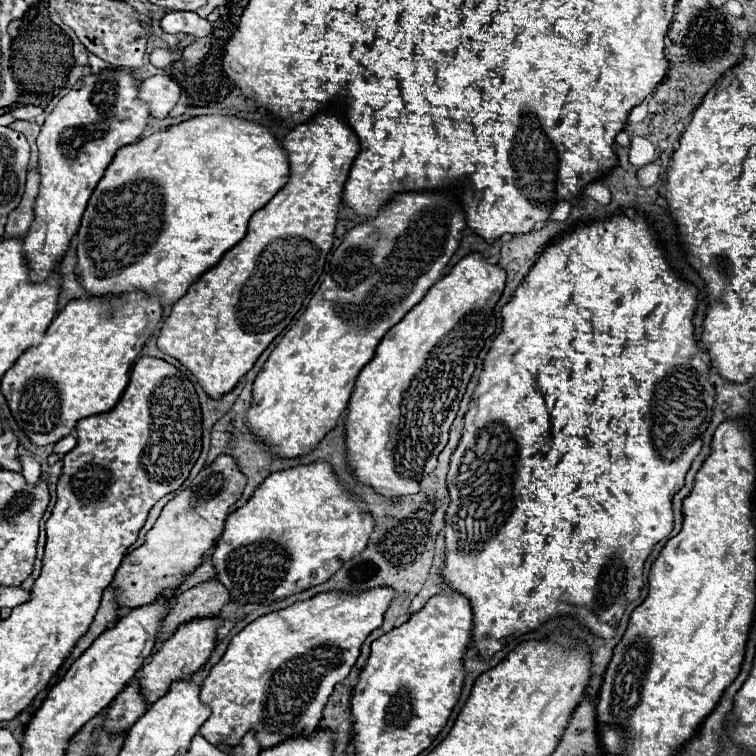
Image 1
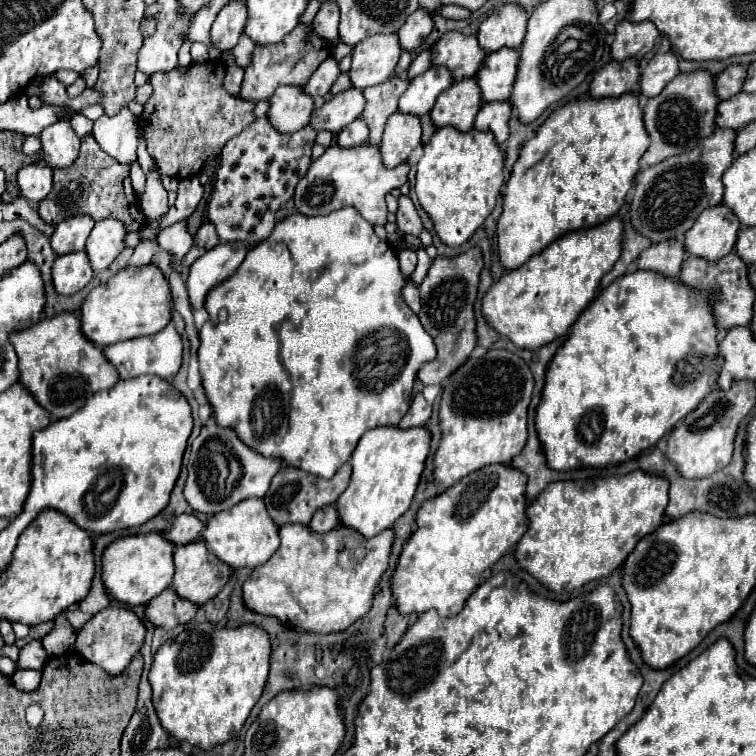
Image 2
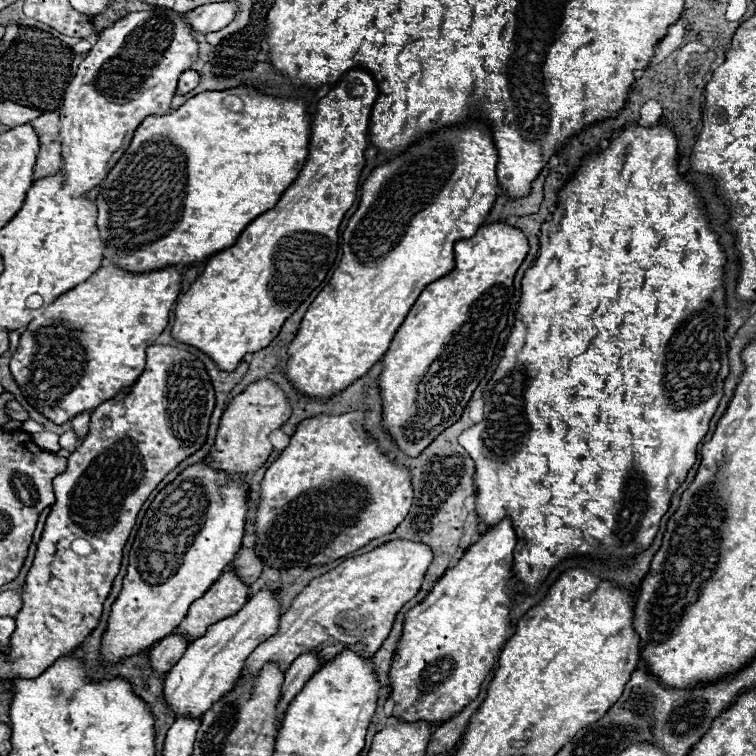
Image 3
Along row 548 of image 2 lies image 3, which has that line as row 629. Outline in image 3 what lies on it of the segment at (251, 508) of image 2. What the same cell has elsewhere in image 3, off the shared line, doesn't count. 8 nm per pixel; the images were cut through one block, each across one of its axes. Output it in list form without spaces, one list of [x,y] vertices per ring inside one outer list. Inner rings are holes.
[[[264,588],[254,594],[246,606],[230,618],[224,618],[208,628],[208,632],[190,642],[184,656],[178,664],[168,672],[164,680],[164,698],[172,708],[172,716],[178,720],[180,716],[196,716],[200,718],[224,692],[230,692],[242,672],[244,660],[250,652],[276,634],[278,618],[280,618],[280,604],[274,598],[276,592]]]

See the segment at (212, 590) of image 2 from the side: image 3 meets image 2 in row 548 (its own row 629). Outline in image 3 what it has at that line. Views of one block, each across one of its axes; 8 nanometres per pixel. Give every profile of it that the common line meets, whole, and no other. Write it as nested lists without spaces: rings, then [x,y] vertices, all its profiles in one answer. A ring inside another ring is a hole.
[[[232,570],[224,572],[202,598],[192,602],[186,618],[174,632],[184,632],[190,642],[196,640],[196,636],[202,636],[216,620],[236,614],[248,602],[246,590],[248,586]]]

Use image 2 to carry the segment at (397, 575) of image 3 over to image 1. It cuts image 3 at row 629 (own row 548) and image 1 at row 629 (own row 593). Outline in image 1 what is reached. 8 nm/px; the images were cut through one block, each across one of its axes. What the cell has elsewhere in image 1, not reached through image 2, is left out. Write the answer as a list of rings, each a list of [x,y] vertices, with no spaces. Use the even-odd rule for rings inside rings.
[[[372,588],[372,590],[366,590],[366,592],[342,592],[342,590],[336,590],[336,592],[320,592],[320,594],[316,594],[314,598],[300,600],[300,602],[288,606],[288,608],[270,612],[270,614],[260,616],[260,618],[256,618],[254,622],[250,622],[250,624],[230,642],[226,654],[224,654],[222,660],[210,670],[208,678],[206,678],[204,684],[202,684],[200,696],[202,696],[202,700],[212,708],[212,714],[210,714],[210,718],[206,720],[206,724],[202,724],[200,736],[204,736],[204,738],[206,738],[208,742],[212,742],[212,744],[224,742],[224,744],[236,746],[236,744],[242,740],[242,736],[254,728],[254,730],[258,730],[258,740],[260,740],[262,748],[270,748],[272,744],[278,744],[280,740],[288,740],[288,736],[294,736],[296,732],[312,732],[312,728],[316,728],[318,722],[322,720],[322,710],[324,710],[324,706],[326,706],[326,702],[328,702],[328,696],[332,694],[334,686],[336,686],[338,682],[342,682],[342,680],[350,674],[352,666],[356,664],[356,660],[358,660],[358,656],[360,656],[360,646],[364,644],[364,640],[368,638],[368,634],[370,634],[372,630],[376,630],[376,628],[382,626],[384,614],[386,614],[386,610],[388,610],[388,606],[390,606],[390,602],[392,602],[394,596],[396,596],[396,590],[394,590],[394,588]]]

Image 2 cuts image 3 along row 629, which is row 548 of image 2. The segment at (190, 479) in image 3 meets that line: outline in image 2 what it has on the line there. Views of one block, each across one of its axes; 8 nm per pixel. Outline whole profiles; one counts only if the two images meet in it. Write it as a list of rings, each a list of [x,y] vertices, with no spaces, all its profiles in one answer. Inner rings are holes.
[[[148,532],[148,534],[134,534],[126,538],[114,540],[102,556],[102,580],[106,590],[118,600],[128,606],[148,604],[154,596],[164,592],[172,584],[174,576],[174,554],[172,542],[164,538],[162,532]]]

